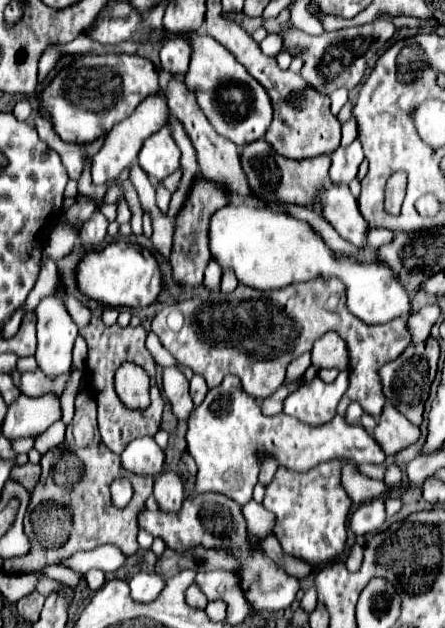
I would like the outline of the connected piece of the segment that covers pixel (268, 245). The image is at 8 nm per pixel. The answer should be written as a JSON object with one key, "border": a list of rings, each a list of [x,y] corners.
{"border":[[[225,206],[217,210],[211,218],[209,228],[209,246],[211,254],[221,262],[221,268],[233,268],[239,282],[247,282],[247,286],[255,286],[259,290],[273,290],[281,286],[289,286],[293,282],[307,282],[317,276],[325,278],[341,278],[347,290],[347,308],[351,314],[369,324],[385,324],[393,318],[407,318],[411,314],[411,300],[405,294],[405,288],[395,280],[393,272],[387,266],[377,262],[359,262],[353,258],[337,258],[331,248],[323,242],[323,238],[305,222],[287,212],[275,212],[271,208],[251,208],[251,206]]]}

